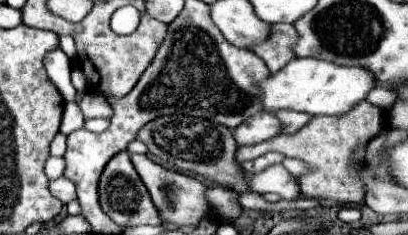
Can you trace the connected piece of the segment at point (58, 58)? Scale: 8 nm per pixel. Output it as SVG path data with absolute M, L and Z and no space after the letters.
M57 48L55 52L53 52L53 50L47 52L47 56L45 56L45 70L47 70L51 82L61 90L63 98L65 98L67 102L73 102L77 90L73 88L73 84L71 84L71 80L69 80L71 62L69 62L69 58L65 56L65 52L59 50L59 48Z

